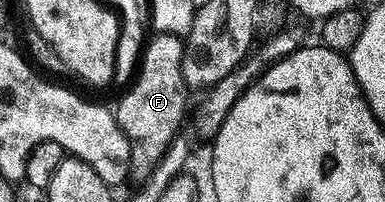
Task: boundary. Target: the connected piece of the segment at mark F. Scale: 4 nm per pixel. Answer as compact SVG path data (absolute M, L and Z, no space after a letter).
M153 35L143 49L138 71L128 88L132 89L121 98L120 105L115 105L118 126L130 142L133 173L151 172L162 154L166 154L172 139L181 131L180 123L184 120L184 107L188 104L189 95L182 72L184 45L185 41L179 35Z

